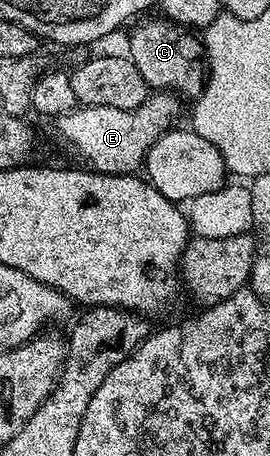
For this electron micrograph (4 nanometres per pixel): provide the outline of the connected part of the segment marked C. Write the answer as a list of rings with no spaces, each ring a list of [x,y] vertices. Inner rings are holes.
[[[165,17],[150,19],[142,23],[130,35],[130,51],[128,57],[140,69],[147,88],[150,89],[174,89],[177,83],[186,83],[190,91],[199,90],[198,83],[190,79],[194,66],[204,59],[204,43],[198,39],[193,30],[181,27],[179,23],[171,23]],[[190,79],[190,80],[189,80]],[[198,87],[198,88],[197,88]]]

